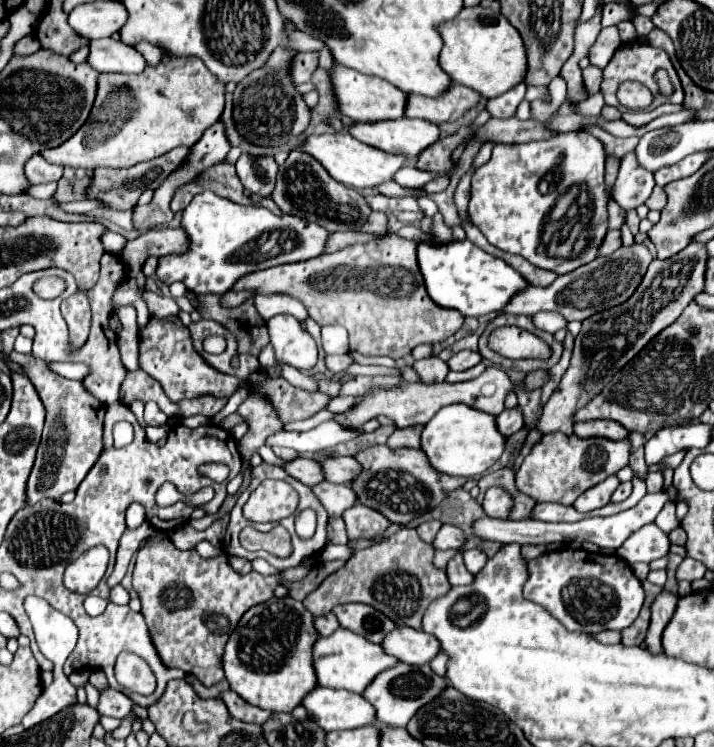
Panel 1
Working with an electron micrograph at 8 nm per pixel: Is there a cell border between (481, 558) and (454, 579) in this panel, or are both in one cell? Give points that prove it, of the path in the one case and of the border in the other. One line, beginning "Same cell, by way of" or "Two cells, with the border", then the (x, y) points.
Two cells, with the border (462, 553), (465, 562), (465, 567), (473, 575), (476, 576)

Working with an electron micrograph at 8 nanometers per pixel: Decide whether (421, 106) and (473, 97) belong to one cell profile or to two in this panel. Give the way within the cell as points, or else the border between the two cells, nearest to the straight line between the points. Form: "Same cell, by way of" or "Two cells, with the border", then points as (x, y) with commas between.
Same cell, by way of (447, 110)

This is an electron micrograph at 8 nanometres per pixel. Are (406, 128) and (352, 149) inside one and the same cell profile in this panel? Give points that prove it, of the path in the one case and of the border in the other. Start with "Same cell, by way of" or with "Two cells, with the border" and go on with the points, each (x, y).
Two cells, with the border (349, 133), (359, 141), (371, 145), (371, 147), (376, 147), (387, 153), (406, 155), (412, 160)

